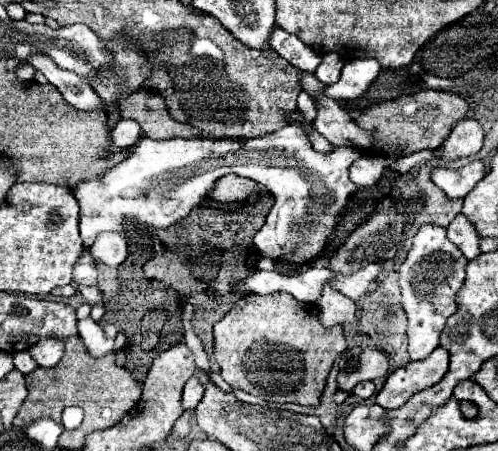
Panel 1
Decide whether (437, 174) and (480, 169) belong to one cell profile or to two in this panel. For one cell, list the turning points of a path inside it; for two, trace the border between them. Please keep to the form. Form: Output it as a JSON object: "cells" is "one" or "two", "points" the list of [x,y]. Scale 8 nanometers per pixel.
{"cells":"one","points":[[452,188]]}

